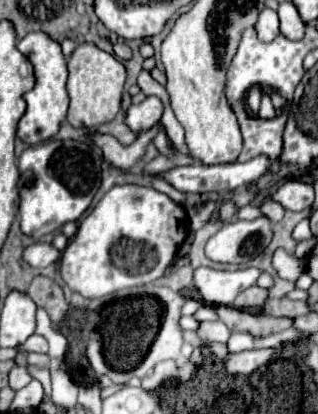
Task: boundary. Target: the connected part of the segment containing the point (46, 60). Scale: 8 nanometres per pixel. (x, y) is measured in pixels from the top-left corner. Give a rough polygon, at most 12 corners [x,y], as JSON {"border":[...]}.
{"border":[[44,31],[20,39],[34,89],[18,137],[54,137],[68,111],[66,57]]}

